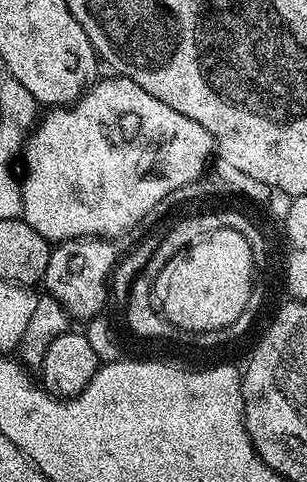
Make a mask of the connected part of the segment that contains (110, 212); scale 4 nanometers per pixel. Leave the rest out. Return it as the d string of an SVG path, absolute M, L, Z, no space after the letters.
M118 76L110 77L100 77L91 89L86 90L70 106L56 106L48 109L36 121L34 130L27 137L27 142L23 146L21 155L21 163L23 162L23 170L21 169L23 212L21 217L24 222L29 224L29 228L41 232L41 236L45 236L47 241L52 244L71 242L75 238L119 240L122 234L127 234L135 225L140 225L152 208L159 201L164 200L165 196L169 196L174 189L204 177L207 161L215 154L215 142L209 136L209 132L205 132L205 128L201 128L201 124L197 124L197 120L189 120L189 116L181 116L181 112L173 112L173 108L169 108L169 104L161 104L161 100L157 100L157 96L149 96L149 92L145 92L145 88L141 88L141 84L137 84L133 80Z

